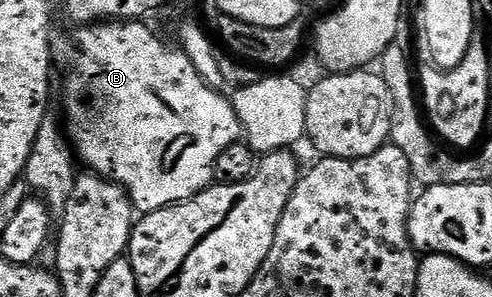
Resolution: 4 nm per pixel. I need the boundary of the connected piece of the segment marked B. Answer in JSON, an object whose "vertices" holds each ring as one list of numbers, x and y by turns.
{"vertices":[[129,20,126,22,100,22,88,24,82,30,75,30,72,36,63,36,54,41,53,64,56,69,63,68,63,120,65,135,78,159,87,163,86,167,98,176,119,184,126,190,140,213,156,212,170,204,179,204,196,196,198,192,204,192,211,187,215,180,215,163,217,158,228,146,240,143,244,135,244,129,235,113,232,101,220,89,211,88,197,74,193,62,183,52,182,47,174,43,166,44,147,22]]}

